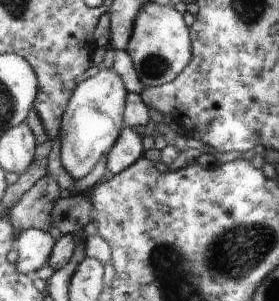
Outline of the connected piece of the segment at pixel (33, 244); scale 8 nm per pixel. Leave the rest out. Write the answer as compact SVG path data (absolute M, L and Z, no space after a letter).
M26 229L20 237L20 271L22 273L34 273L42 269L46 263L50 264L51 257L55 251L58 237L44 231L43 229Z

